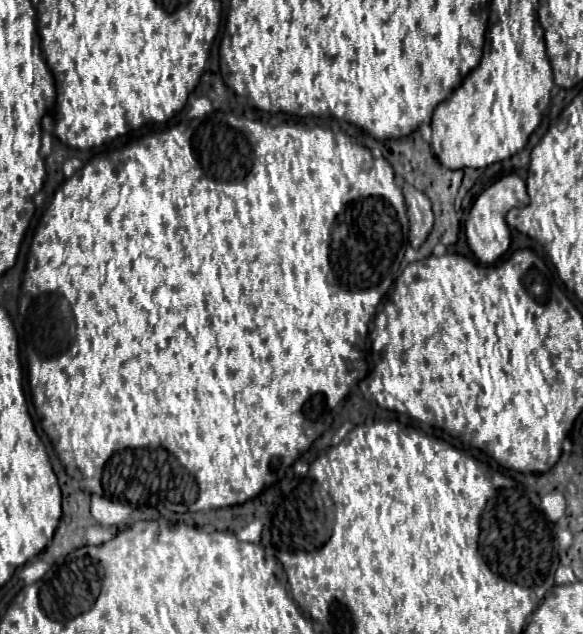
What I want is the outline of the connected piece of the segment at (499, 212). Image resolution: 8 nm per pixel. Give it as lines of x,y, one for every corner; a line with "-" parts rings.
506,174
500,180
496,180
494,184
490,184
486,190
482,190
478,194
478,198
474,200
470,214
466,218
466,238
468,238
468,246
474,252
474,256
490,266
494,264
510,246
510,230
506,224
506,212
510,208
522,206
526,204
524,198
524,180
516,174

